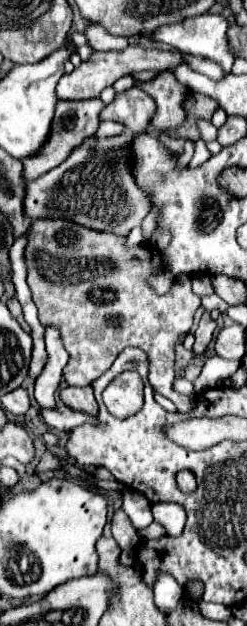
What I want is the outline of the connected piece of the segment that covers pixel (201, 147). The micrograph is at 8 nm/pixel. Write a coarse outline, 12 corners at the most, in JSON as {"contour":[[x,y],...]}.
{"contour":[[203,139],[195,143],[189,167],[199,167],[211,157]]}

